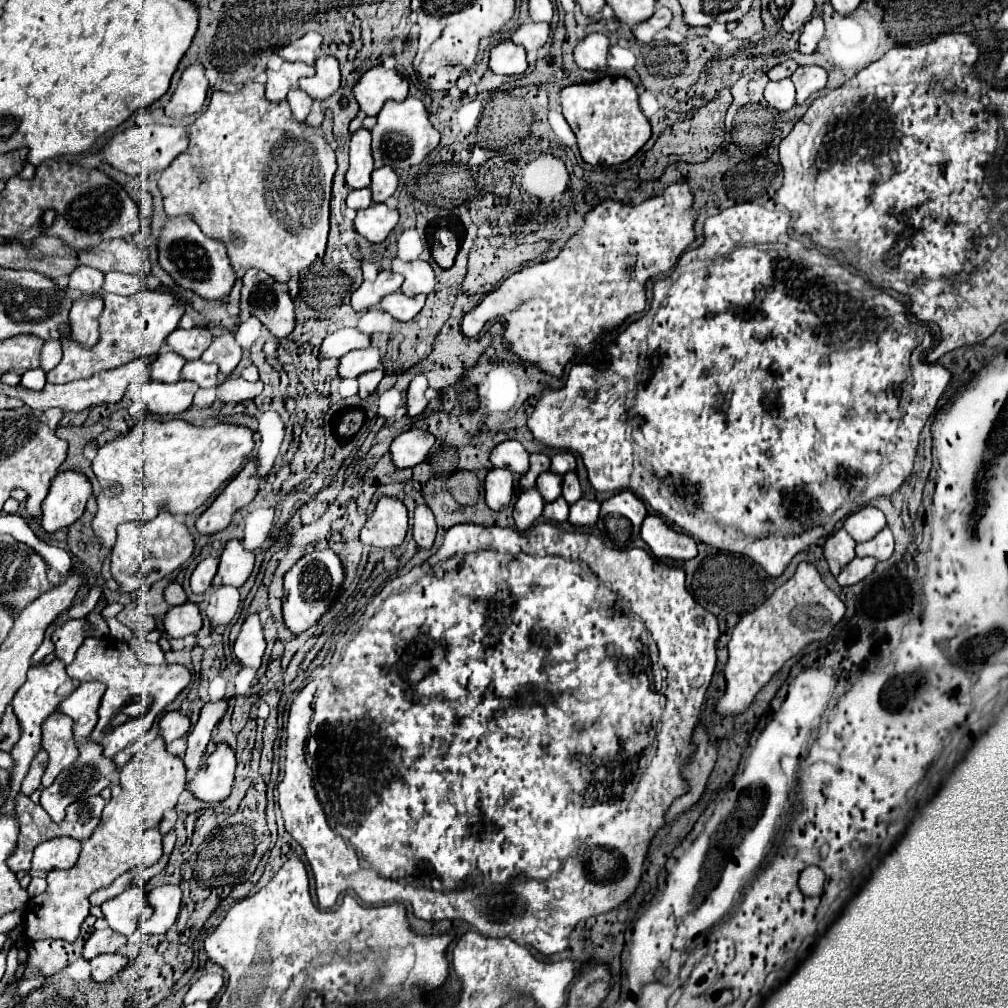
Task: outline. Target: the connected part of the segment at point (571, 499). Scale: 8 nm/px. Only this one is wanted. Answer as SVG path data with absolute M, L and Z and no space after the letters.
M568 473L564 475L564 483L562 483L562 497L568 503L576 503L580 499L582 491L580 491L580 483L578 483L578 475L576 473Z

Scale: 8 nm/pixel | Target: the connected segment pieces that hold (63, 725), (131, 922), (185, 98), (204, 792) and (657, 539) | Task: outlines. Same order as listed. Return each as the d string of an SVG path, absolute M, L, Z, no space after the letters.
M52 713L42 729L42 747L48 751L48 767L42 777L42 787L50 787L60 771L68 769L78 753L78 743L72 735L72 719Z
M130 885L118 897L102 903L102 913L110 929L118 931L120 935L132 935L138 927L140 915L148 905L146 891L138 885Z
M192 63L184 69L180 83L170 99L170 103L164 107L166 115L172 117L186 117L192 113L198 113L204 107L208 93L208 79L204 75L202 63Z
M218 743L216 751L208 757L206 769L188 783L188 791L206 803L224 801L234 787L236 757L226 743Z
M648 515L644 519L640 537L650 547L650 551L662 561L664 559L672 559L672 561L692 559L698 553L696 543L690 535L686 535L686 533L678 535L658 515Z

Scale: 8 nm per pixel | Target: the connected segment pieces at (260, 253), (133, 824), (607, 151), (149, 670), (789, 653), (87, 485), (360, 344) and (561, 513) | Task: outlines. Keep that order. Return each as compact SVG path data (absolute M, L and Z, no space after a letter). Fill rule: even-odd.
M246 83L242 85L242 89L234 91L234 93L228 93L228 91L214 91L212 97L210 97L210 103L206 107L206 111L190 125L190 147L186 153L182 153L180 157L174 159L174 163L162 171L160 179L158 179L158 187L162 191L162 197L164 197L164 209L166 209L166 215L168 217L180 217L180 215L190 215L198 225L200 229L206 233L206 235L212 235L214 239L220 239L224 245L226 245L226 251L228 251L228 257L230 257L230 263L236 271L238 277L242 277L248 269L260 269L260 271L266 271L270 277L274 277L276 281L280 283L286 283L290 279L290 273L294 271L302 271L306 267L310 267L314 261L322 259L324 257L324 251L326 251L326 239L328 239L328 205L330 205L330 191L332 191L332 177L336 173L336 157L334 157L334 151L330 149L330 145L326 143L326 139L320 135L320 131L314 131L312 127L308 127L306 123L296 123L292 113L290 113L290 107L286 101L282 103L272 103L264 97L264 85L262 83ZM284 143L308 143L308 147L280 147ZM200 167L206 169L206 175L208 179L206 181L200 181L196 173L200 173Z
M158 737L156 741L148 743L138 755L134 755L118 773L118 779L120 779L121 793L117 799L112 798L110 802L104 808L101 825L105 823L112 823L116 829L118 827L126 826L130 831L146 831L146 829L154 829L160 825L162 821L162 815L166 809L174 809L176 803L178 803L178 797L180 793L186 789L186 767L184 767L184 761L170 755L166 751L166 745L164 741ZM104 816L112 816L110 819L104 822Z
M604 77L594 83L564 87L560 103L564 117L578 139L580 155L588 165L624 163L650 139L650 123L638 105L634 83L626 77Z
M112 637L84 639L82 647L76 651L76 659L66 669L68 675L80 683L100 681L106 685L106 693L100 703L100 719L90 735L92 743L100 743L104 747L106 757L114 757L118 751L132 745L142 733L146 733L154 719L180 695L180 691L192 679L184 665L140 663L128 643L116 641Z
M800 563L794 577L778 587L758 609L746 613L734 627L732 639L728 641L728 663L724 667L726 691L718 699L716 709L722 717L734 717L744 713L758 691L782 669L782 665L806 649L814 641L830 637L834 627L844 619L844 601L828 589L818 569L812 563ZM806 607L824 609L806 609Z
M62 471L52 479L50 493L42 501L42 527L48 533L70 527L82 517L92 483L80 471Z
M338 329L334 333L330 333L320 347L320 355L322 357L344 357L348 351L354 349L366 349L370 345L370 335L358 331L358 329Z
M558 497L556 501L546 503L544 519L546 521L554 521L554 523L564 523L568 519L568 509L570 509L570 505L562 497Z

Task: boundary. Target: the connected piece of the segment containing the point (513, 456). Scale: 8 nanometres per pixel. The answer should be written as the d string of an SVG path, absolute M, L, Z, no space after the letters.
M504 441L500 443L492 455L490 461L494 467L504 467L510 469L512 473L524 475L528 471L528 451L524 449L524 445L520 441Z

